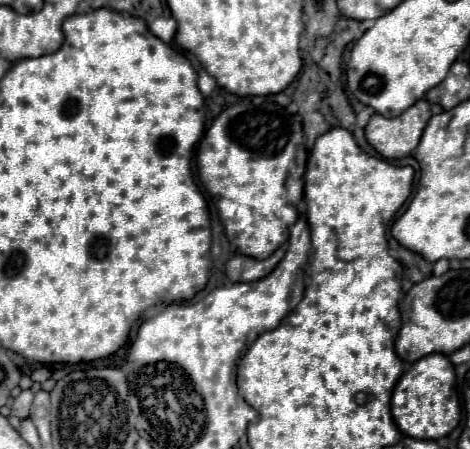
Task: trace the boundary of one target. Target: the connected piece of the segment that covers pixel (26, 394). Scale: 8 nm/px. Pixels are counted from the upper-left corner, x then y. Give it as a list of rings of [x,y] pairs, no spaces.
[[[23,390],[13,406],[11,406],[11,414],[17,416],[17,418],[29,418],[29,412],[31,412],[31,402],[33,402],[33,392],[31,390]]]

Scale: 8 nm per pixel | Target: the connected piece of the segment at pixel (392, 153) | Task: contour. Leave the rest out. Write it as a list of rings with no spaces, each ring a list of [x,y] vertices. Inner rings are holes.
[[[417,100],[411,108],[395,118],[373,114],[369,124],[365,126],[365,138],[383,158],[405,158],[419,144],[429,118],[439,114],[441,110],[443,108],[439,104]]]

